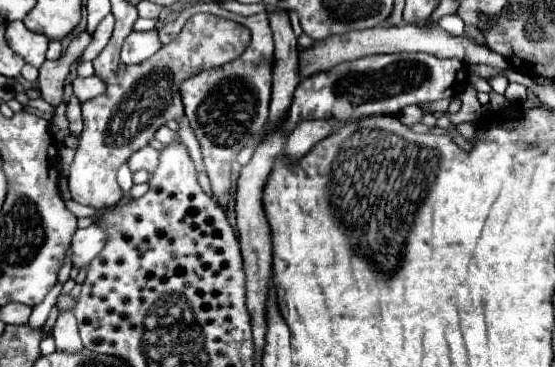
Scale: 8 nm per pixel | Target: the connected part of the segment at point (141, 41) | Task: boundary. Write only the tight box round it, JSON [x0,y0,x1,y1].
[120,29,160,65]

